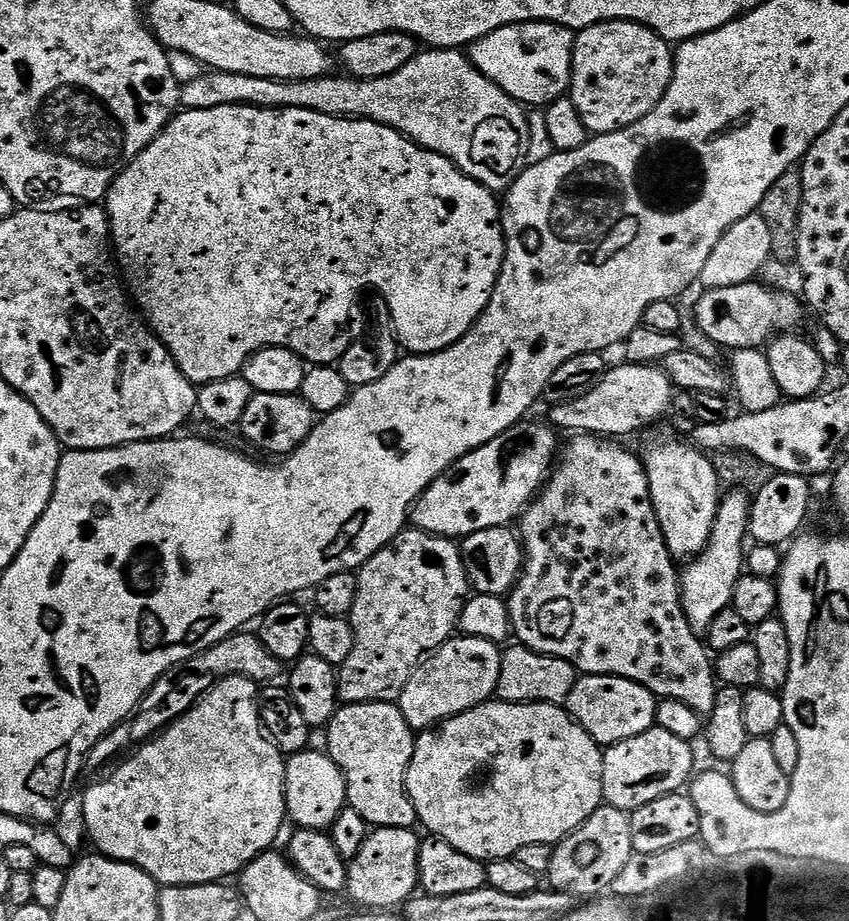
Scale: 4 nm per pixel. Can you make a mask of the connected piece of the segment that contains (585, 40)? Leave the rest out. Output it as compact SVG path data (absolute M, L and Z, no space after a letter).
M607 20L579 29L572 42L570 99L582 113L582 122L588 127L589 133L617 132L650 114L670 86L673 63L674 52L669 41L641 24L629 20Z

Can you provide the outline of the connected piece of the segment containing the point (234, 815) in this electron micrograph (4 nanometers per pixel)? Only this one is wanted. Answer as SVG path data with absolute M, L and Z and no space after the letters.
M227 676L218 680L205 696L200 697L191 710L179 717L167 730L160 732L151 742L145 743L139 750L140 756L132 756L109 780L97 786L96 792L88 792L84 796L84 824L88 827L88 836L96 843L95 851L108 856L112 860L121 860L133 864L156 879L157 885L194 886L195 884L219 884L227 881L227 876L239 877L246 865L254 862L264 852L273 847L272 844L280 836L280 827L286 824L286 757L276 749L276 745L268 738L264 725L260 723L260 693L255 680L245 676Z

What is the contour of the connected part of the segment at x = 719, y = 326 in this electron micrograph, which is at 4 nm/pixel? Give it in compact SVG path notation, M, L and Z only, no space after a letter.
M758 283L707 289L694 311L696 325L702 334L706 334L706 338L710 338L721 349L735 350L763 349L773 338L795 333L799 329L796 327L804 320L805 305L799 299L796 301L788 292L775 292Z

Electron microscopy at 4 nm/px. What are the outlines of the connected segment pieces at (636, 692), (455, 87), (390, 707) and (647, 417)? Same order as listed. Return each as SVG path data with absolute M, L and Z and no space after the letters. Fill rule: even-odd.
M581 675L577 679L574 690L570 690L566 701L566 711L576 723L581 724L590 734L590 738L601 746L611 746L618 742L626 742L626 738L638 738L638 734L646 734L656 723L656 705L658 697L646 686L621 676L589 676Z
M428 48L427 50L417 51L413 60L406 62L406 66L402 66L402 70L398 70L394 74L386 74L382 78L374 78L373 80L358 80L347 74L325 74L314 78L313 80L271 80L270 78L250 78L246 74L230 74L229 72L213 72L205 71L204 75L194 78L194 82L186 82L180 90L180 108L184 110L210 110L214 106L230 106L231 104L249 104L251 108L305 108L306 110L314 110L318 114L326 114L327 116L342 116L345 118L359 118L362 120L373 120L379 124L390 126L394 130L401 132L403 136L413 140L420 147L430 150L434 154L442 154L450 163L458 170L462 170L464 175L474 178L482 186L486 186L491 192L497 194L507 193L509 186L512 185L521 172L526 167L528 156L528 143L531 142L532 136L528 133L528 116L525 109L517 100L510 98L501 90L494 82L490 82L490 78L486 78L486 74L482 74L473 66L471 59L463 51L455 48Z
M366 702L365 704L344 704L337 707L332 721L326 726L328 745L326 751L332 761L342 770L348 791L347 807L358 810L372 828L412 828L417 823L416 811L408 797L406 774L410 758L414 754L416 736L408 725L399 703Z
M620 362L617 368L609 367L605 371L602 382L598 382L590 394L582 394L582 398L574 398L570 402L551 405L552 413L546 416L546 420L561 433L624 438L620 436L628 436L654 423L659 416L666 415L672 404L672 392L672 379L664 373L663 367Z

